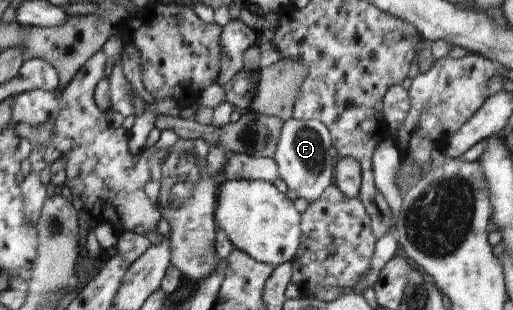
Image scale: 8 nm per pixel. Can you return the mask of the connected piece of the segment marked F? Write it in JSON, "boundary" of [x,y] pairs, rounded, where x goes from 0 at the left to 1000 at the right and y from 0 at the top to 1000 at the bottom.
{"boundary":[[[569,377],[552,397],[532,510],[544,571],[558,590],[565,623],[573,635],[593,635],[604,655],[616,648],[647,590],[647,558],[663,506],[645,458],[641,416],[626,390]]]}

